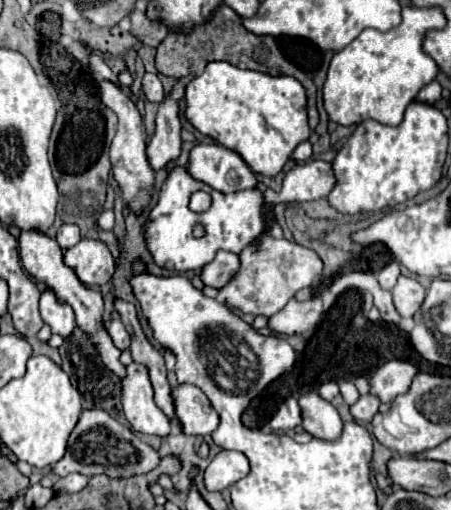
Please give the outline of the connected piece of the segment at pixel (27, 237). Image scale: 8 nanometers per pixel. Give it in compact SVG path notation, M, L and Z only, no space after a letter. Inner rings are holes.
M23 231L21 233L19 253L21 253L23 267L29 271L29 275L35 277L37 281L45 283L55 293L59 303L69 303L73 307L75 317L77 317L77 325L87 335L87 341L99 351L99 357L105 363L105 367L111 369L119 379L123 379L125 377L125 365L119 361L121 349L117 349L113 345L113 341L111 341L111 337L109 337L109 333L107 333L107 329L103 325L103 299L101 299L101 293L95 291L95 289L85 287L79 281L79 277L75 275L75 271L63 263L63 251L57 245L57 241L47 237L47 235L41 235L39 231Z

